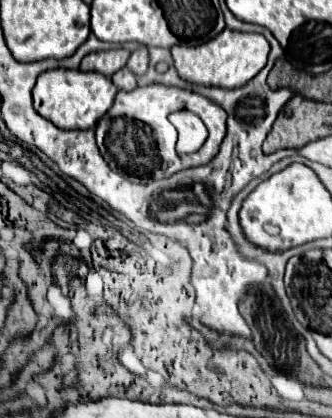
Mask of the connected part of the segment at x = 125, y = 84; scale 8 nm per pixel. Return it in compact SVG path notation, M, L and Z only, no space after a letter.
M127 67L123 71L117 71L111 81L117 85L117 89L121 91L133 91L137 87L137 77L131 75L131 71L127 71Z

